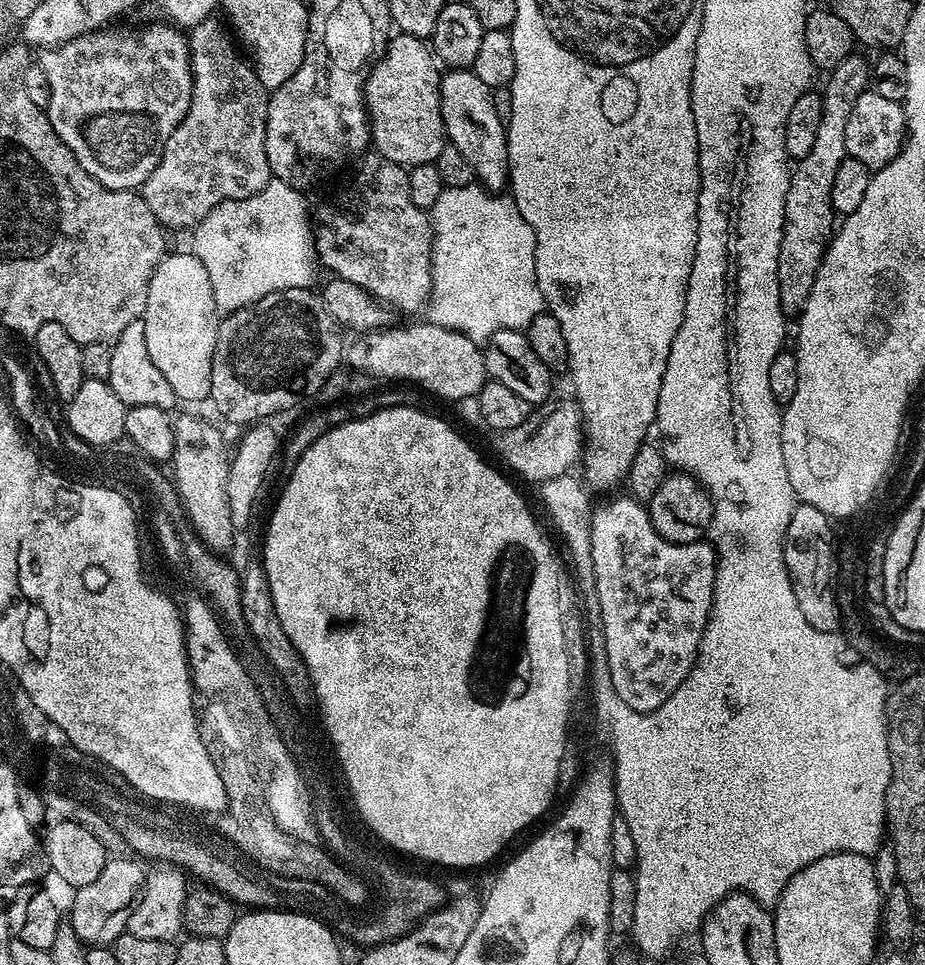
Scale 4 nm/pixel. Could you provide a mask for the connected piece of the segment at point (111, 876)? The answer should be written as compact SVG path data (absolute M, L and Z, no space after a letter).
M109 859L102 874L98 874L98 878L90 882L90 886L75 889L73 896L76 897L72 900L70 923L74 934L78 934L78 938L83 940L85 945L112 946L118 937L127 933L130 914L136 909L144 890L146 872L134 861L126 859Z

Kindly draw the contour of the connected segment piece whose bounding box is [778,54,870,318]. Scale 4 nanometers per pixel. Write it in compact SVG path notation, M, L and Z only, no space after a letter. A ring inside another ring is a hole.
M859 54L848 56L838 66L827 73L828 81L824 84L821 95L821 122L814 134L810 154L799 157L800 164L791 169L788 189L786 190L786 210L784 211L784 237L778 250L778 298L785 317L792 318L803 312L804 303L814 286L814 278L818 274L820 264L824 261L824 249L828 247L834 235L834 213L830 202L830 186L834 186L834 174L838 166L846 158L846 118L854 110L854 102L862 98L862 94L870 88L870 64Z

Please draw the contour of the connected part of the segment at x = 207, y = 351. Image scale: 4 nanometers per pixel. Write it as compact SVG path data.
M195 253L165 255L156 268L147 292L147 306L142 317L146 330L146 346L158 370L170 382L179 401L207 401L212 392L213 354L217 344L220 311L216 307L209 274Z

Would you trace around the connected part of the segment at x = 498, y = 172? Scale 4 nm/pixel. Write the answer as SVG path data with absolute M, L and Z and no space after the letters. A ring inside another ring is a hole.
M448 70L440 78L440 109L444 119L444 131L447 143L453 144L458 150L462 150L462 155L466 157L466 162L476 171L476 180L489 192L497 194L505 191L509 183L508 174L508 134L506 126L498 118L498 113L494 111L492 101L493 89L482 82L470 70Z

